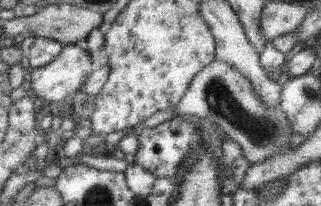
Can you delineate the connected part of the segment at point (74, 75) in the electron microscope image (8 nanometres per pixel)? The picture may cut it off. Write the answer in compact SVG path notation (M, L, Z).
M73 44L65 45L55 61L31 70L30 93L43 98L45 105L73 97L94 73L88 49Z

